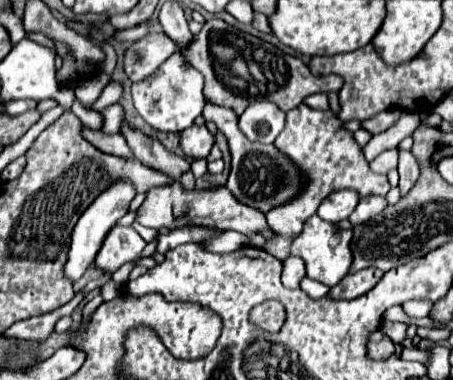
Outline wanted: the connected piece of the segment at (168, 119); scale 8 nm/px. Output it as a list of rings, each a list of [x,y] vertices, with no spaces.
[[[174,52],[152,76],[132,84],[132,98],[138,114],[156,130],[164,132],[182,132],[194,124],[202,114],[204,98],[204,76],[186,62],[180,52]]]

